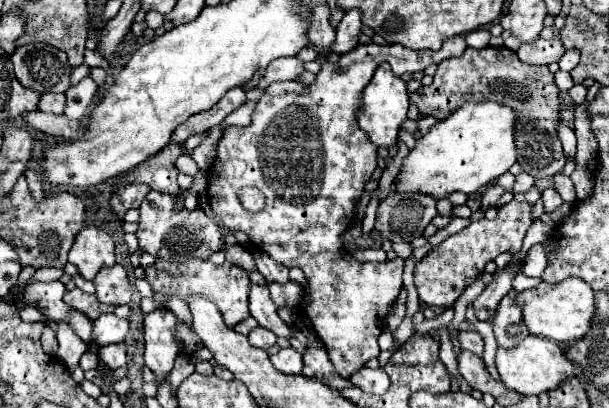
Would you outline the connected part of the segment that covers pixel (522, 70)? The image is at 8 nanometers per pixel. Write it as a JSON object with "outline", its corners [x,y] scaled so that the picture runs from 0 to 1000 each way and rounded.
{"outline":[[[795,115],[795,120],[765,120],[762,135],[749,145],[729,145],[719,154],[713,203],[693,213],[673,233],[686,257],[690,277],[709,282],[719,297],[742,282],[759,252],[782,248],[788,238],[818,233],[818,248],[828,248],[854,272],[854,297],[847,316],[847,360],[851,360],[851,404],[874,434],[903,434],[923,419],[929,390],[923,375],[920,341],[913,331],[913,306],[920,297],[916,272],[916,213],[910,184],[900,164],[880,164],[857,154],[844,125],[831,115]]]}

